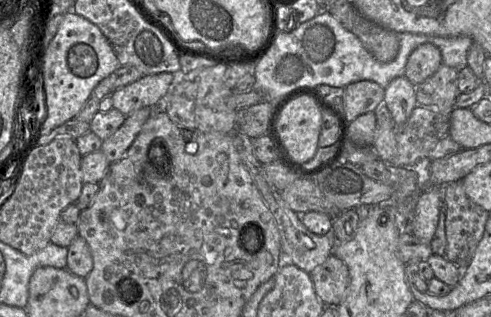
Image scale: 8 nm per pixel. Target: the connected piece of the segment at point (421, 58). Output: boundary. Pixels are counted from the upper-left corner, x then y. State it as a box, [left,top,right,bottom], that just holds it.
[405,43,442,85]

